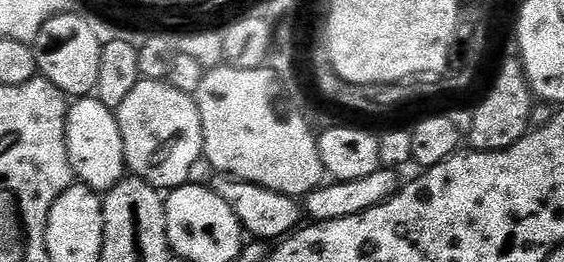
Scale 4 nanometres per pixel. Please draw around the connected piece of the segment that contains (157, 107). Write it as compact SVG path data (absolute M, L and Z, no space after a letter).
M139 79L136 87L132 87L124 103L120 103L116 110L120 139L124 139L126 167L133 176L144 179L154 189L159 191L178 189L191 180L190 172L193 171L194 164L198 160L201 162L204 157L204 127L200 123L198 102L191 94L176 91L176 87L172 87L169 80L146 80Z

